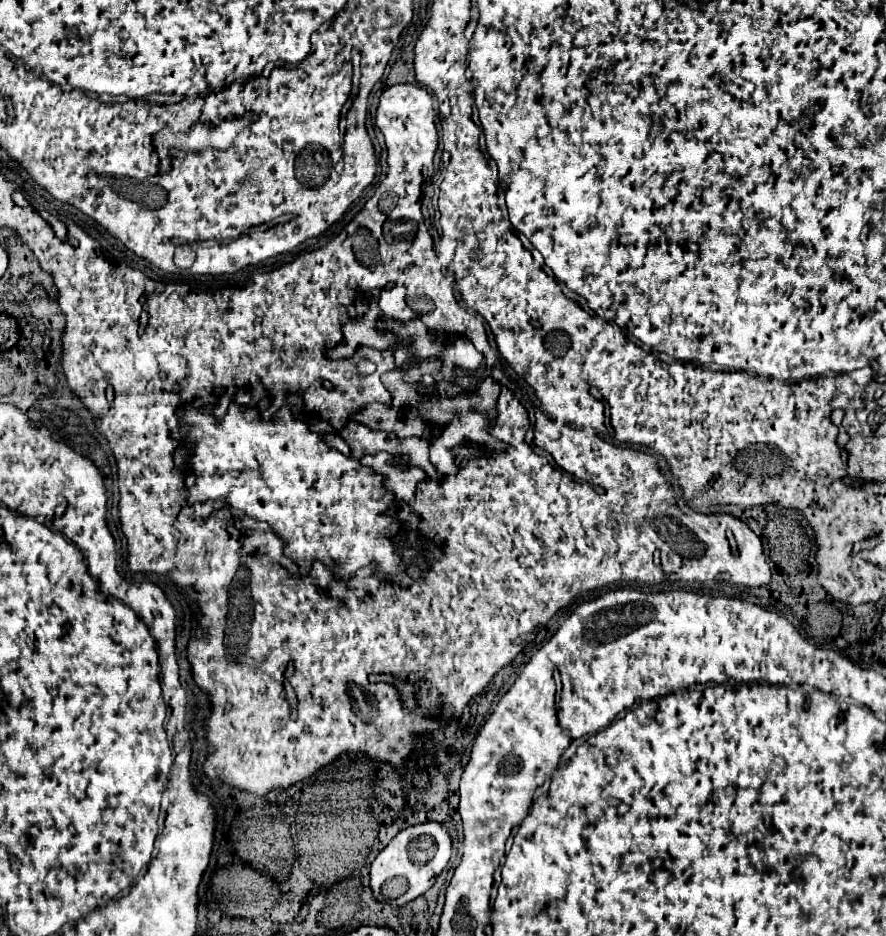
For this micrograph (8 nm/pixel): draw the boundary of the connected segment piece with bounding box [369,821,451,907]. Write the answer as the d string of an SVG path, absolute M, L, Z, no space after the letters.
M423 823L423 825L415 825L409 829L403 829L397 837L391 839L391 843L375 857L373 865L371 865L371 891L375 895L377 901L381 901L381 885L383 881L391 879L391 877L405 877L409 881L409 891L401 897L397 897L395 901L391 901L393 907L401 907L411 903L413 899L417 899L419 895L423 895L437 879L437 875L445 869L445 865L451 859L451 839L445 831L443 825L439 823Z

